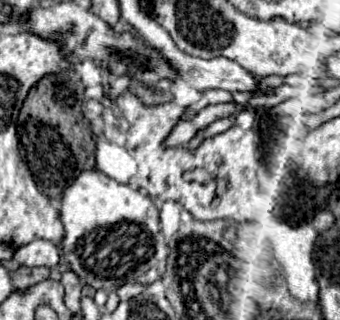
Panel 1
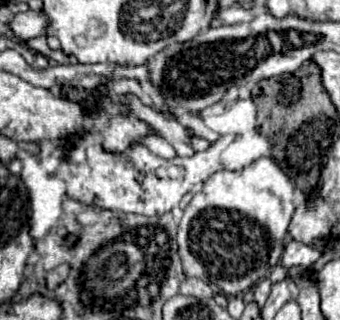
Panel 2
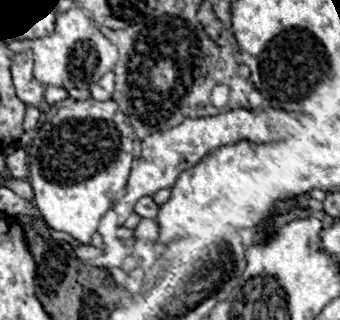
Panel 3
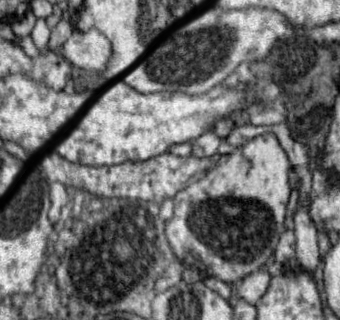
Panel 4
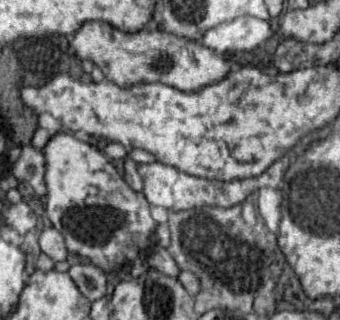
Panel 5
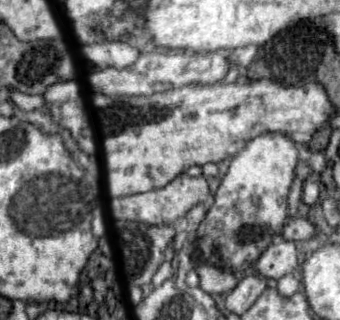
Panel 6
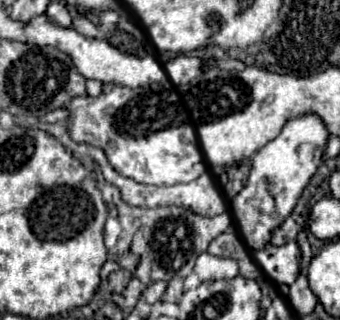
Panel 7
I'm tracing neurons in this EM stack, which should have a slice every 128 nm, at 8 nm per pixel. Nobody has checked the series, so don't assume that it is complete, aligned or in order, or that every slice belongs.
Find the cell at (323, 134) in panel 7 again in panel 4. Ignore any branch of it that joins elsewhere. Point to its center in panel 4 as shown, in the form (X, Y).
(225, 226)

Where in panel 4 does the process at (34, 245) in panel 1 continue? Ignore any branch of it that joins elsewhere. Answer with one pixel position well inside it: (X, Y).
(286, 251)

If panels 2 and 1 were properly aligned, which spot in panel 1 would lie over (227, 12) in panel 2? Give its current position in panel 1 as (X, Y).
(129, 9)

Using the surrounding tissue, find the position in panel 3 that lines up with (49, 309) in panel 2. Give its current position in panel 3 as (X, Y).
(205, 2)

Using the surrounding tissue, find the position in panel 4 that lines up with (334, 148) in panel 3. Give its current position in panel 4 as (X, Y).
(26, 127)

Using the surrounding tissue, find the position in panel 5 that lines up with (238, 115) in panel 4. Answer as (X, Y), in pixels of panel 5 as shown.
(102, 120)

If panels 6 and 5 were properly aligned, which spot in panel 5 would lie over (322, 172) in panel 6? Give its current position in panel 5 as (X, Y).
(12, 161)

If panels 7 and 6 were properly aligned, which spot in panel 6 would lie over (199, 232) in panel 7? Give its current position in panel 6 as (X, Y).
(158, 244)

